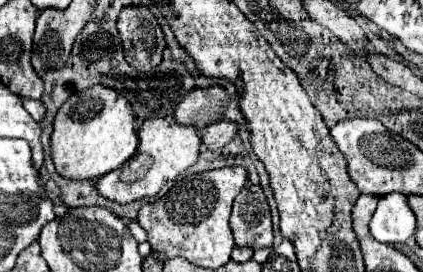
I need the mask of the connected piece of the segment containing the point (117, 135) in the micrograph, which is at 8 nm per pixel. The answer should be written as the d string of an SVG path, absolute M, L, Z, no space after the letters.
M90 87L82 93L74 93L56 113L54 125L52 125L52 135L50 135L50 157L56 167L56 173L72 179L72 181L82 181L82 179L100 179L102 175L118 169L122 163L126 163L138 147L138 135L136 135L136 117L130 111L130 103L118 95L110 87Z

